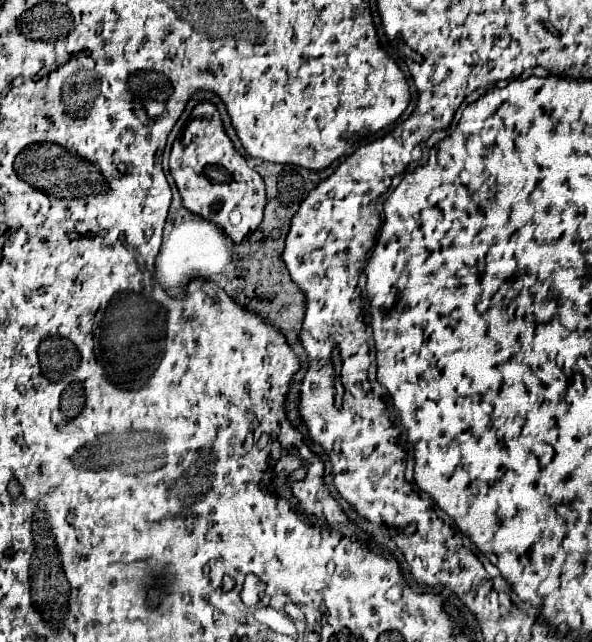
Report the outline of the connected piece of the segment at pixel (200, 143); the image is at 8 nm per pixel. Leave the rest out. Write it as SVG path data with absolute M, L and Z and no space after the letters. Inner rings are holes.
M203 101L193 109L183 137L179 137L177 145L173 145L169 169L183 205L191 213L217 223L235 243L241 243L259 227L265 207L265 183L261 175L235 151L223 131L219 111L213 103Z

